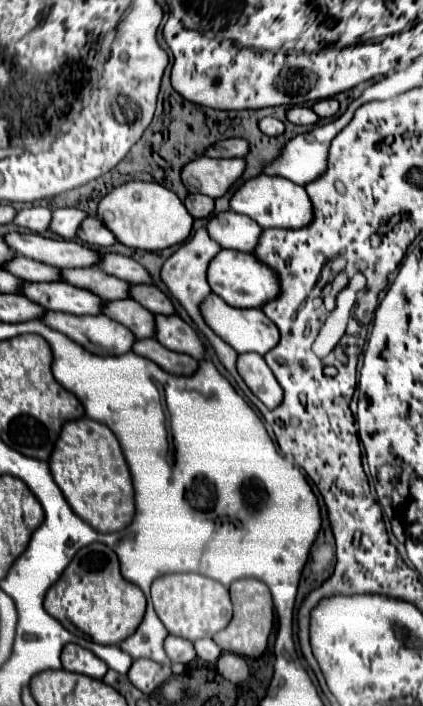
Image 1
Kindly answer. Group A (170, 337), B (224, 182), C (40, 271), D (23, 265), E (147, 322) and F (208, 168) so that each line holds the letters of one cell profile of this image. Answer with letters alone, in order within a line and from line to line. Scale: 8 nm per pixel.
A
B F
C D
E

